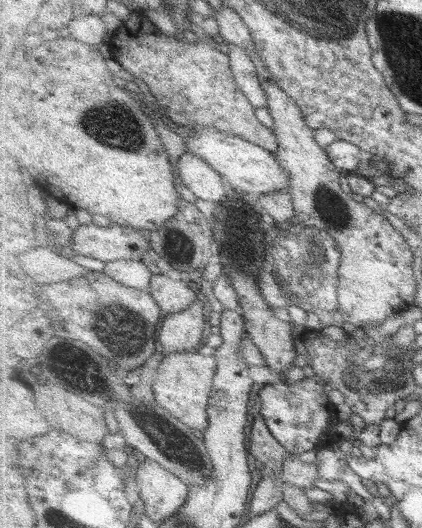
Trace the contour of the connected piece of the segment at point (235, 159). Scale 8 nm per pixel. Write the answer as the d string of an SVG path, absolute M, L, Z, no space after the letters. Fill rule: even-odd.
M194 128L187 140L189 143L188 152L207 161L214 170L228 180L228 183L236 191L246 193L246 197L258 199L264 194L290 191L290 176L282 168L278 155L261 145L214 128Z

